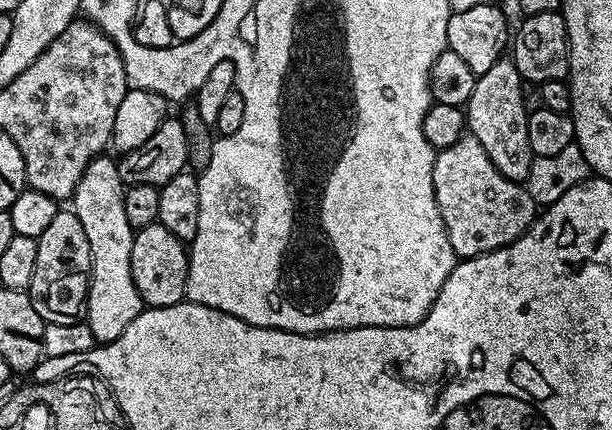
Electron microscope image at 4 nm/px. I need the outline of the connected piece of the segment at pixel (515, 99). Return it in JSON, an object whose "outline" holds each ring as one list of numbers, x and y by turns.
{"outline":[[504,58,493,62,489,70,476,75,473,94,465,105,467,132,481,142,481,150,489,154,489,162,493,162,493,166,497,166,505,178,520,182,526,181,533,159,527,129,529,104,523,101,523,87,525,81,514,60]]}

